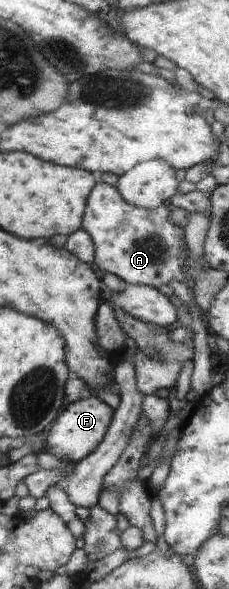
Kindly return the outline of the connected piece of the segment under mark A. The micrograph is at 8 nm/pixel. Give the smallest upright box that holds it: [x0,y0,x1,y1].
[81,179,211,288]

